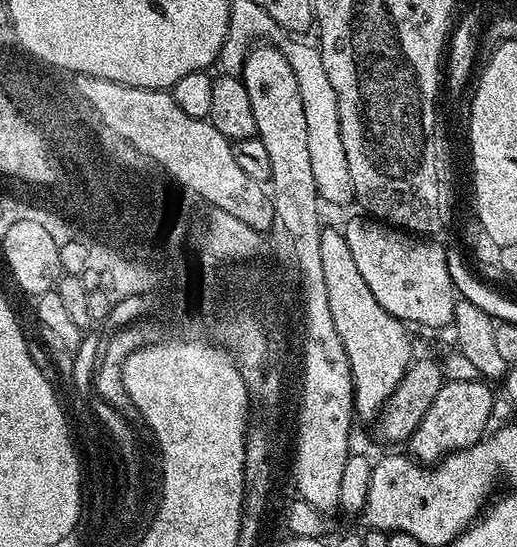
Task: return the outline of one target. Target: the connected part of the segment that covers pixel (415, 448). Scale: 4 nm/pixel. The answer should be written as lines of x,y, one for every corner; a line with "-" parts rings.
480,379
444,381
441,392
437,392
429,412
421,416
421,424
412,432
409,439
410,457
423,464
434,464
455,450
472,446
488,433
492,425
491,413
495,410
495,398
486,381

